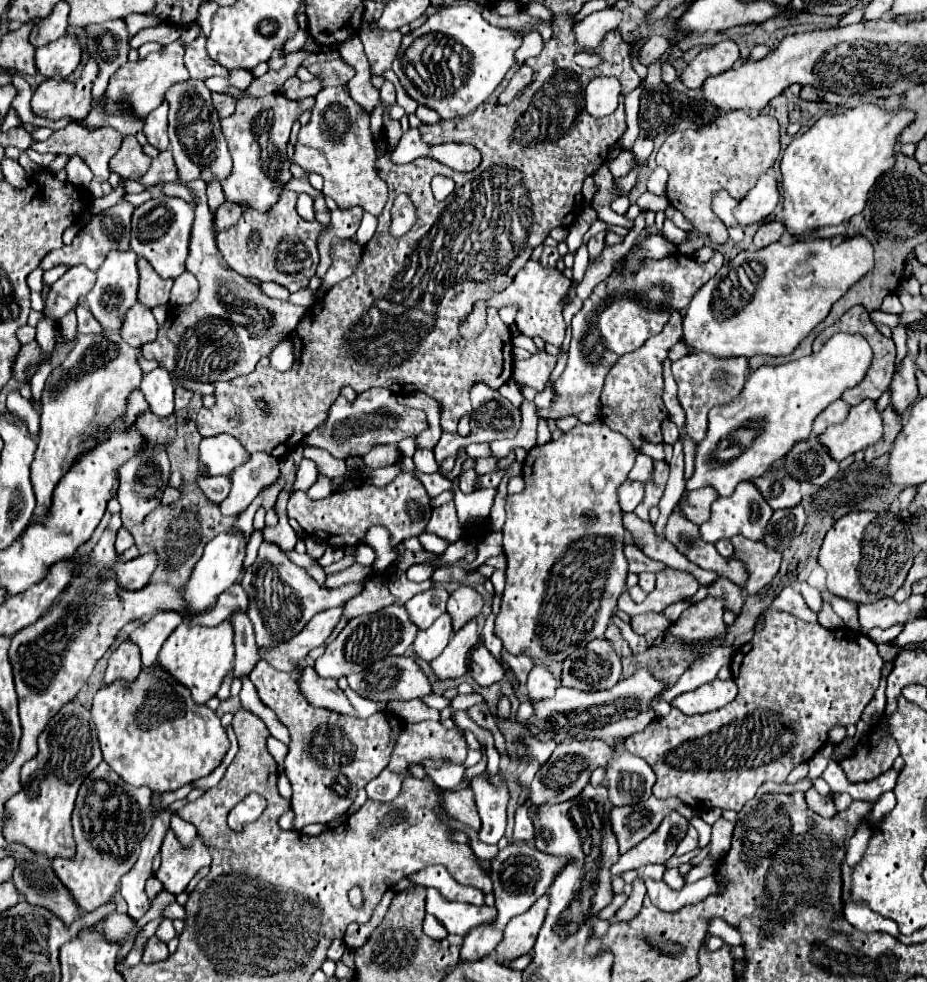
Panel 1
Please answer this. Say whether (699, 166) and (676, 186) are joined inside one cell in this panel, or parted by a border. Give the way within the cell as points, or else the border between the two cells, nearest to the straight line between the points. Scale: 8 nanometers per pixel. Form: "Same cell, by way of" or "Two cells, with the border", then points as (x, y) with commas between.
Same cell, by way of (684, 186)

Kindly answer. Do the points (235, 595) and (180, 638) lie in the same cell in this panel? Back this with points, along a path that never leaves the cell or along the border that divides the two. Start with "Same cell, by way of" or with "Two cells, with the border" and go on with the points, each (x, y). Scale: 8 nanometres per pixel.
Two cells, with the border (187, 620), (190, 621), (192, 624), (211, 627), (220, 625), (223, 621), (230, 620)

